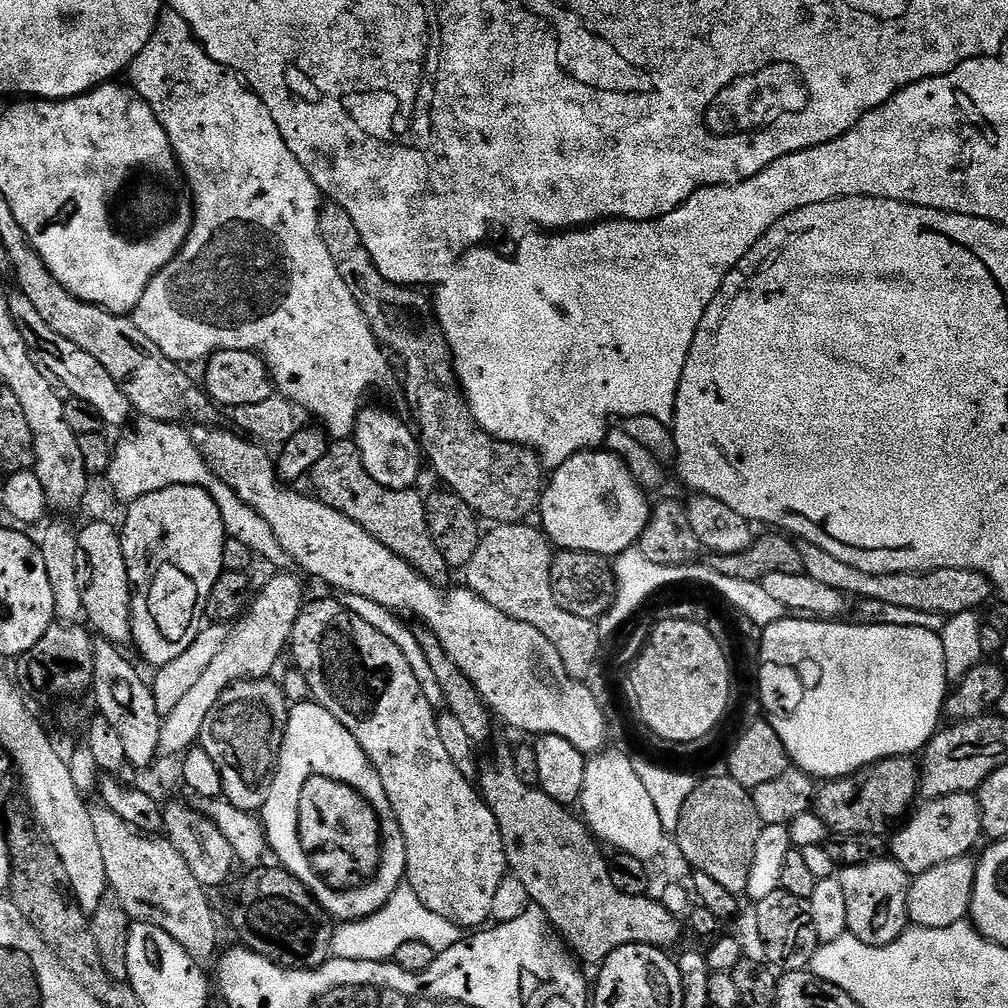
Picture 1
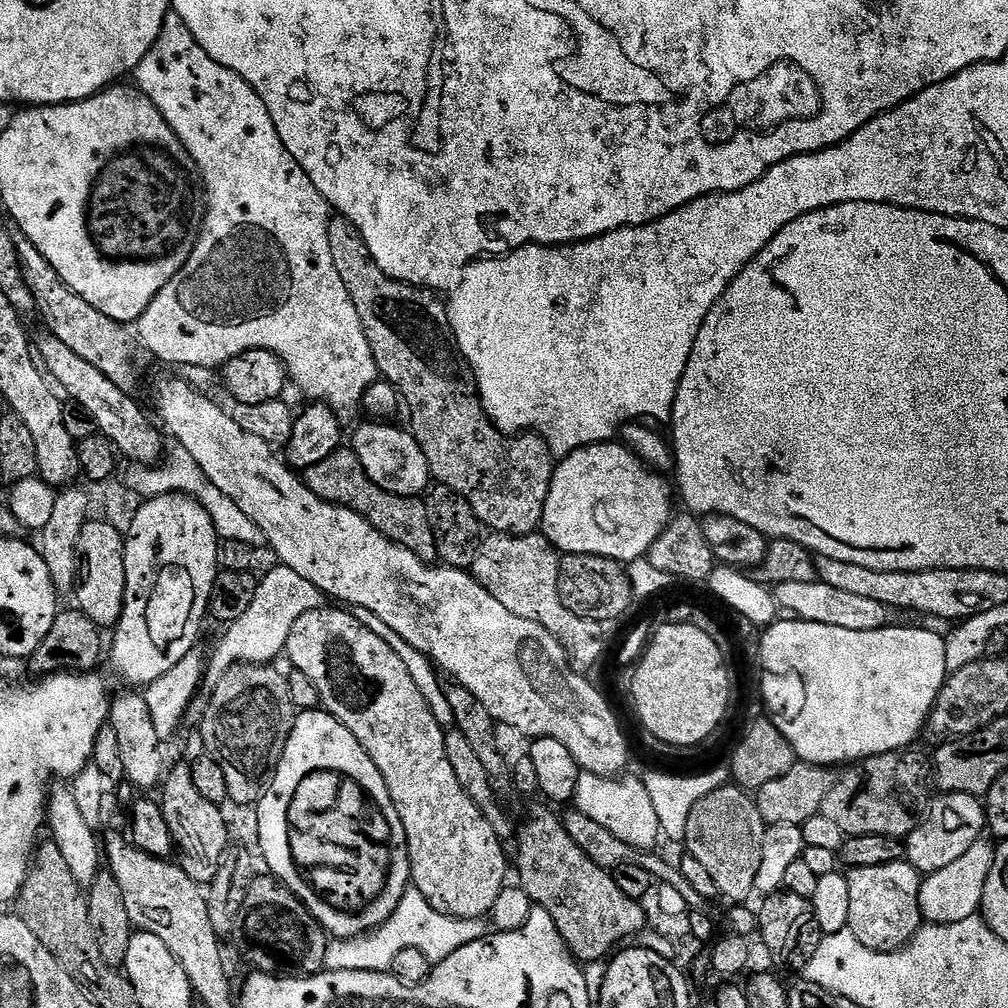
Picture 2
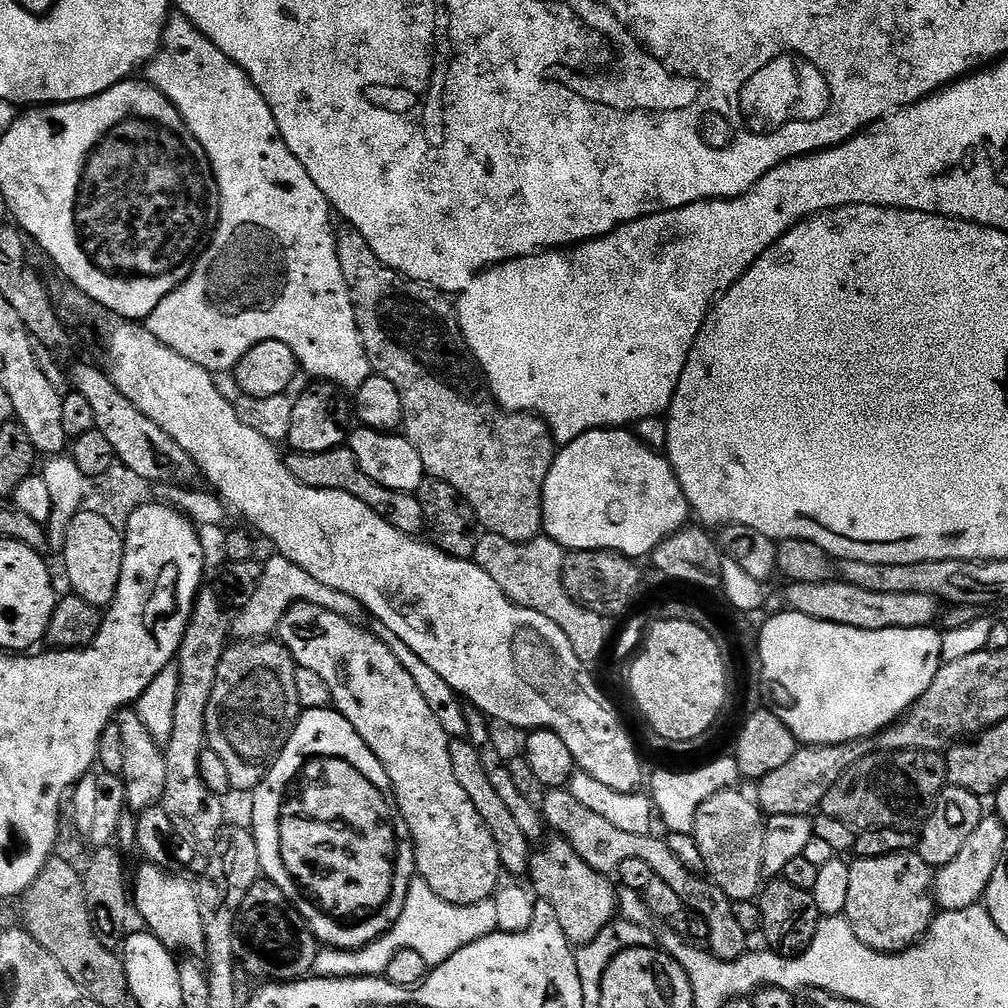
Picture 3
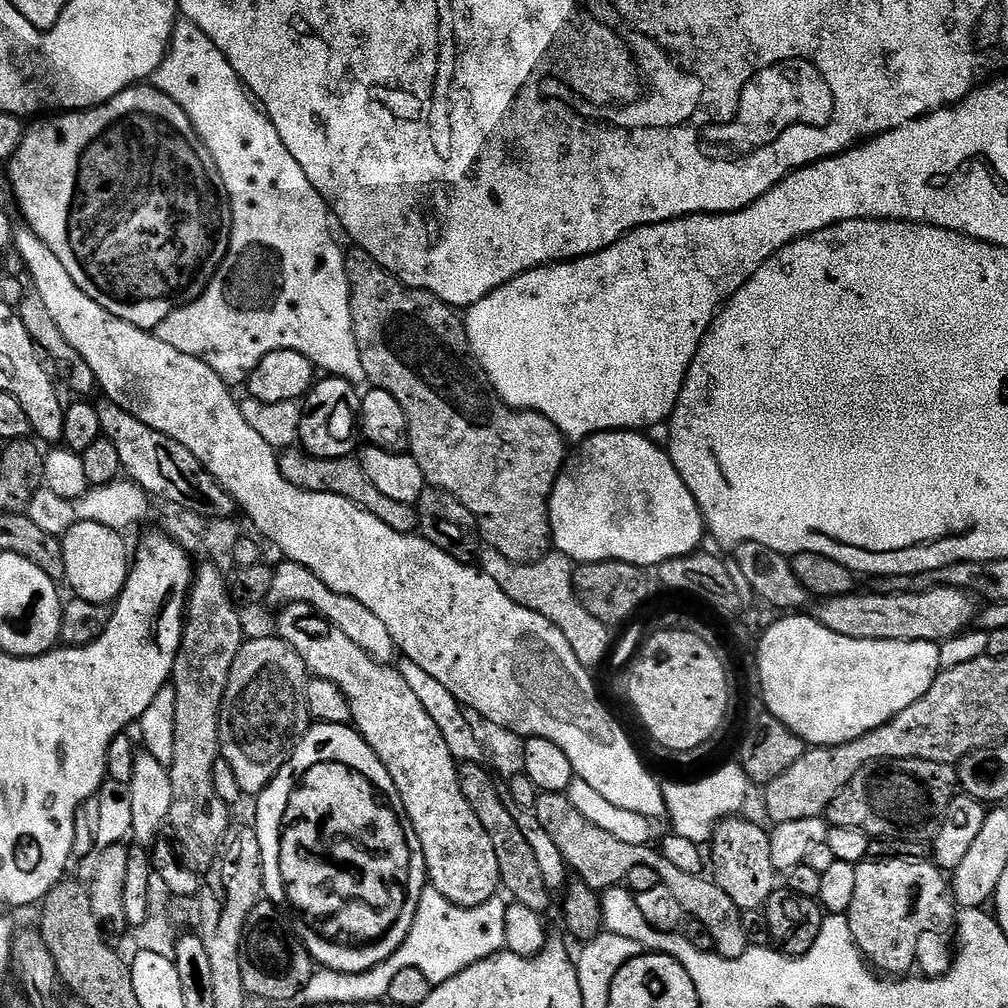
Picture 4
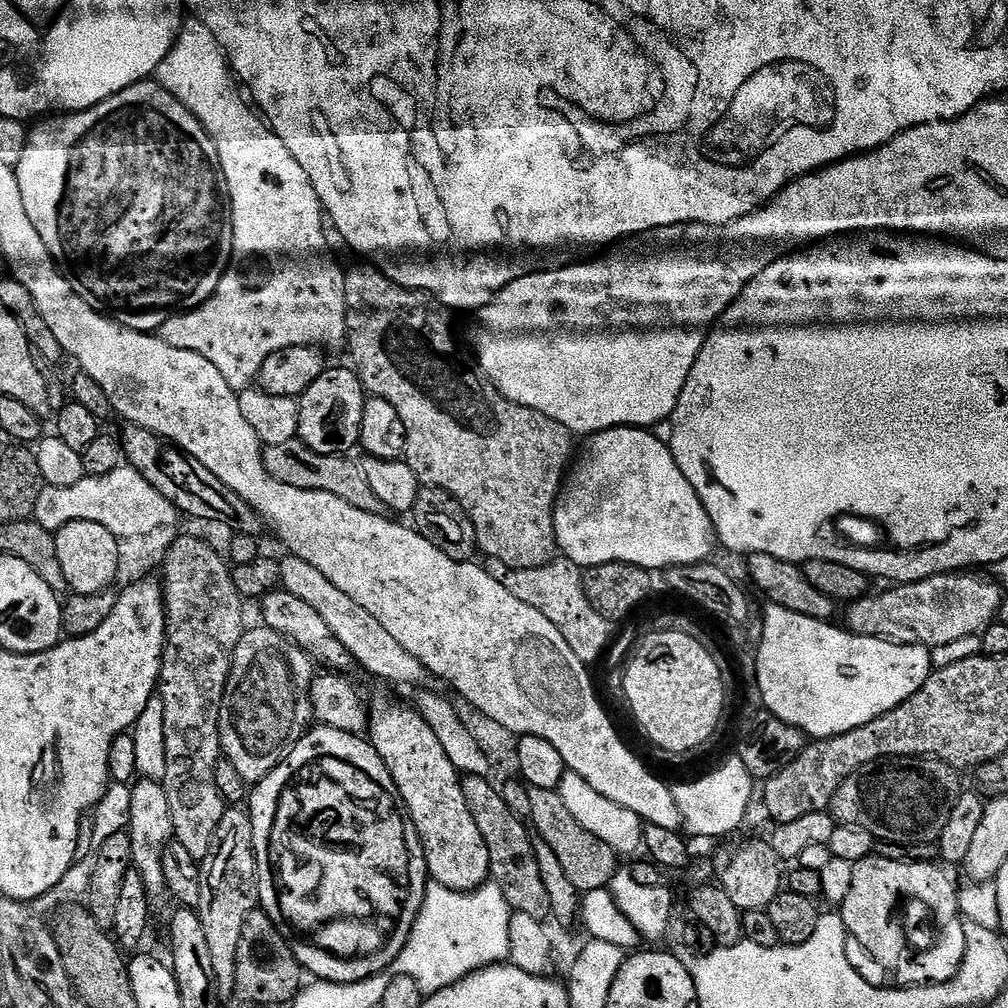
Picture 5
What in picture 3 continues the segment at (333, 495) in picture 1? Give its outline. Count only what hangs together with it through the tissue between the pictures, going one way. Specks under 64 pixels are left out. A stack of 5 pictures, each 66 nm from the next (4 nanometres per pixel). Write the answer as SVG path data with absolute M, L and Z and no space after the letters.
M341 446L329 452L314 454L313 456L292 454L289 457L286 460L288 475L295 478L300 484L305 484L311 488L329 488L332 491L348 492L357 500L363 500L371 511L383 514L388 523L392 524L399 532L420 534L425 531L426 525L419 499L412 494L390 492L380 488L371 478L361 472L354 454L347 446Z

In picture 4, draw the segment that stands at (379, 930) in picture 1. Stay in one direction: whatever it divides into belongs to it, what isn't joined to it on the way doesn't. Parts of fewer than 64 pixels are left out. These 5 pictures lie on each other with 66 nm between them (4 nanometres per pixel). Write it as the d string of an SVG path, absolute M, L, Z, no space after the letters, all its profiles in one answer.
M424 886L412 925L399 941L399 948L388 960L375 964L367 972L351 970L313 971L312 976L300 989L299 999L308 1004L366 1004L370 1000L384 1000L390 990L394 974L403 968L422 970L428 983L435 986L446 982L457 971L468 968L474 962L493 956L505 947L504 910L505 901L500 898L487 900L473 908L463 908L438 894L431 886Z

